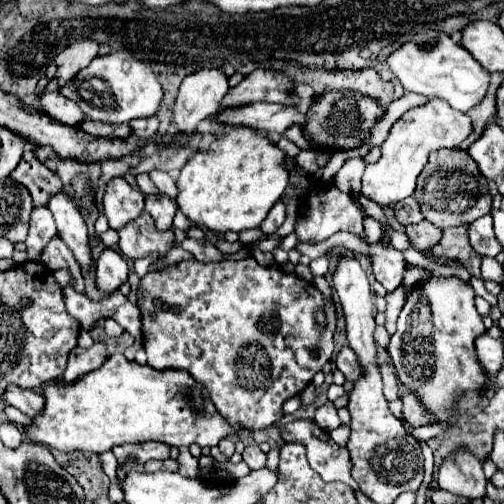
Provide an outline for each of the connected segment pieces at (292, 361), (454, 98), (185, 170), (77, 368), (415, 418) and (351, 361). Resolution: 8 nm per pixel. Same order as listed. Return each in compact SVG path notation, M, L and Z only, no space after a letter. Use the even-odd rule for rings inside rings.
M253 256L209 264L187 260L159 272L149 272L145 278L141 278L137 306L143 312L143 348L147 352L147 364L159 370L187 370L197 382L201 382L201 386L209 390L217 412L229 424L239 424L247 430L263 430L279 422L283 416L283 402L301 394L301 390L313 380L323 364L331 360L333 354L333 299L325 298L315 284L305 282L295 274L259 266ZM155 298L163 302L161 308L155 308ZM171 306L179 306L181 314L173 314L169 310ZM319 310L325 314L325 326L315 320ZM149 312L157 312L155 318L149 318ZM313 350L319 354L313 356Z
M433 28L417 32L409 42L391 52L387 56L387 64L407 92L417 92L427 98L443 98L459 112L467 112L475 106L489 86L489 72L485 72L461 44L453 42L451 36Z
M245 126L233 128L229 134L215 140L209 150L199 150L181 168L177 178L177 206L193 226L213 234L257 228L289 184L283 156L285 154L271 144L265 134L245 130Z
M93 342L91 348L73 348L69 352L69 364L65 374L61 376L61 382L73 382L87 374L89 370L99 368L107 358L107 346L105 342Z
M407 392L403 398L403 418L411 424L411 426L425 426L425 424L431 424L433 422L433 414L421 404L421 400L411 392Z
M343 346L343 350L337 354L335 364L345 374L345 378L351 380L351 382L355 382L361 376L357 360L355 360L355 354L353 354L353 350L349 350L349 346Z

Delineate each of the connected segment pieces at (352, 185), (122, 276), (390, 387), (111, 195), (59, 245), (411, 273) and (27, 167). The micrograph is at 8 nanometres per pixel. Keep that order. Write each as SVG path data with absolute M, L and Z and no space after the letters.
M359 158L347 160L347 162L343 164L343 168L337 172L337 176L333 178L333 184L335 184L339 190L345 190L345 192L349 192L349 194L353 194L353 196L359 196L363 170L365 170L365 164L363 164Z
M105 248L97 260L97 290L103 292L103 294L113 294L123 282L127 282L127 262L125 258L111 250L111 248Z
M381 366L381 374L383 374L383 394L387 398L387 402L397 400L397 378L393 374L393 370L389 366Z
M117 176L107 182L103 196L103 212L113 230L121 230L129 222L141 216L145 194L131 186L125 178Z
M55 236L55 238L49 240L49 244L47 244L45 250L43 250L41 262L43 262L45 266L49 266L51 270L69 268L71 274L73 274L71 286L73 286L77 292L83 292L83 290L85 290L85 280L83 280L83 274L81 274L81 266L79 266L77 260L73 258L71 248L65 246L65 242L63 242L59 236Z
M423 268L407 270L407 274L405 274L405 286L407 286L407 290L411 290L421 278L427 278L427 276L429 276L429 270L423 270Z
M29 150L23 152L23 158L21 158L19 166L11 172L11 178L29 188L35 206L47 204L49 196L57 194L57 190L63 188L61 178L57 176L57 172L49 170L49 168L47 168L43 162L39 162L39 160L35 158L35 154L29 152Z

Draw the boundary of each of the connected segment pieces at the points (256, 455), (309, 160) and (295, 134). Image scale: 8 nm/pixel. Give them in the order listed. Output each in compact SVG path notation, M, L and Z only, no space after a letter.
M247 446L243 452L243 460L251 470L259 470L259 468L265 468L267 454L259 446Z
M301 150L295 160L297 160L297 164L299 164L303 170L307 170L309 174L315 174L315 172L319 170L317 152L315 152L315 150Z
M295 124L295 126L289 126L289 128L285 130L285 136L289 136L289 140L295 142L299 148L311 148L309 142L305 142L305 138L301 138L301 128L299 128L297 124Z

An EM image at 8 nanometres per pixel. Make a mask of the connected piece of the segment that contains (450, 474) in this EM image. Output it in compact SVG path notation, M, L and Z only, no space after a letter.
M459 448L453 458L447 458L439 468L439 488L447 490L455 496L463 496L469 500L483 498L487 478L481 468L481 460L477 460L469 450Z

